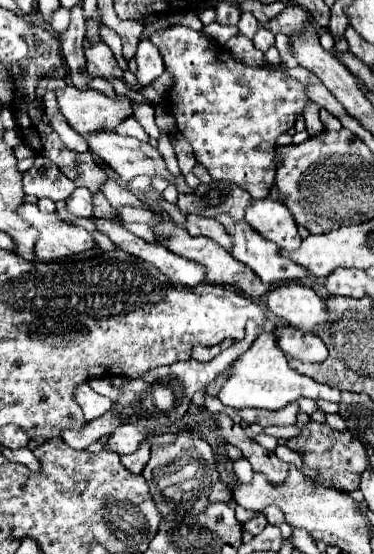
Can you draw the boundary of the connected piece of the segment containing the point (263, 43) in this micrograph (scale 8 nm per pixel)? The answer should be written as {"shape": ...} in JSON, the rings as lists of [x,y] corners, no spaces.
{"shape":[[[260,28],[260,30],[256,32],[256,36],[254,36],[252,42],[254,42],[254,46],[256,46],[258,50],[266,52],[270,46],[274,46],[274,34],[268,32],[268,30],[264,30],[264,28]]]}

